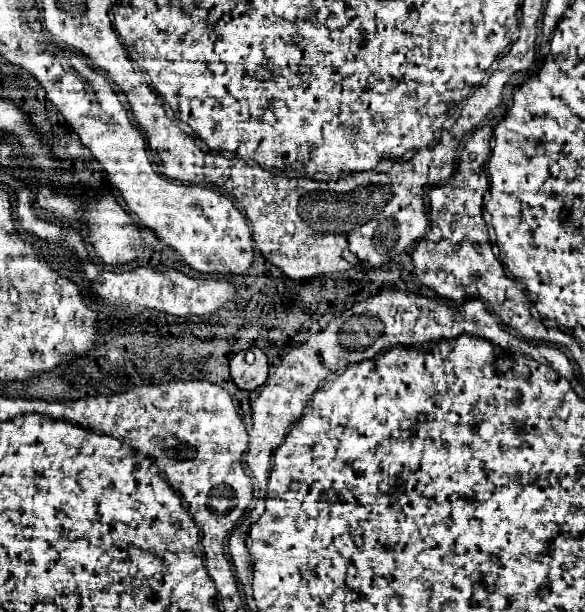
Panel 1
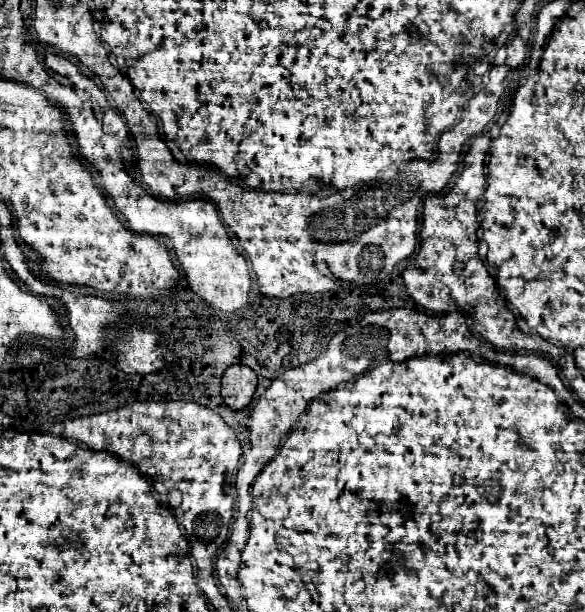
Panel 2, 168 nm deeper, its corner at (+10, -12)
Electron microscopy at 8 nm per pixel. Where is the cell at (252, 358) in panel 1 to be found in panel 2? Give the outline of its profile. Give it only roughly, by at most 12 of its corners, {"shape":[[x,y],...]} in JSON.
{"shape":[[233,364],[221,378],[221,396],[243,410],[257,388],[257,374]]}

